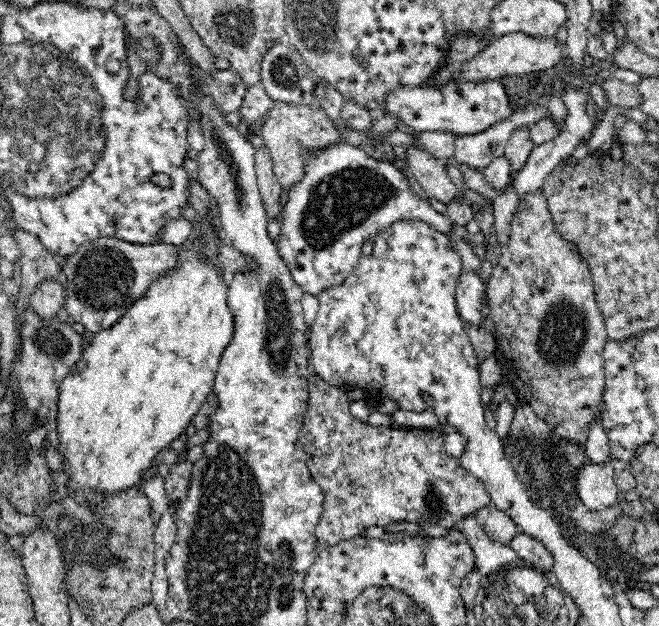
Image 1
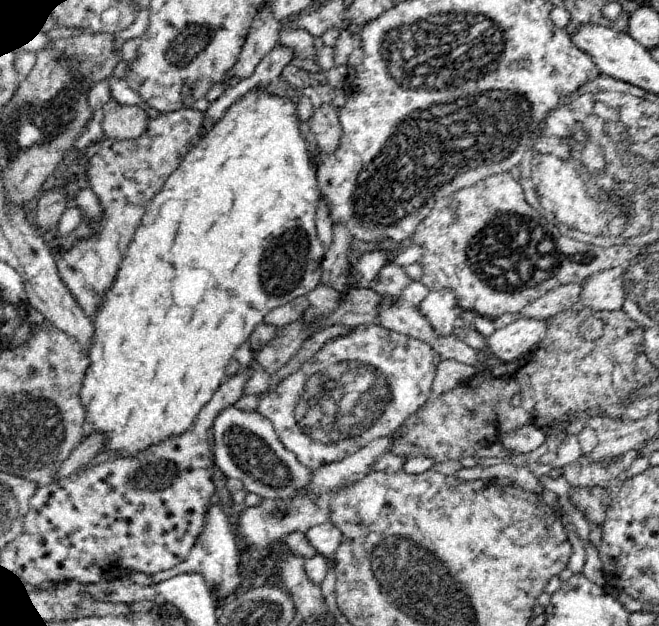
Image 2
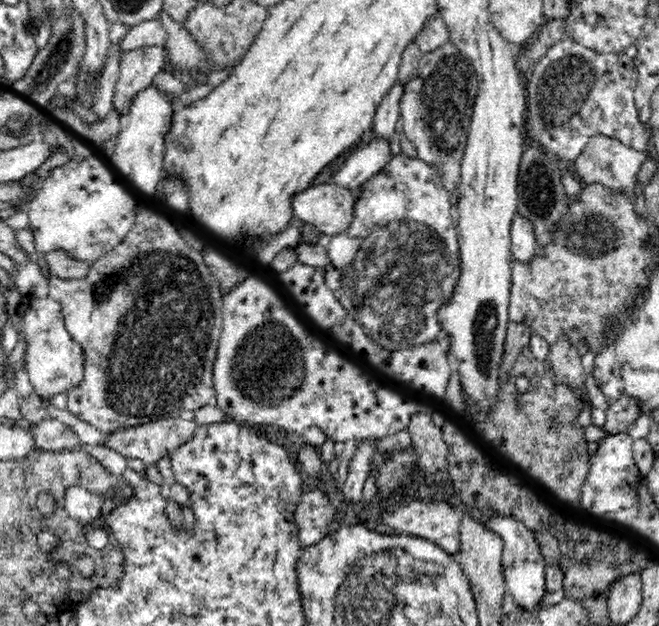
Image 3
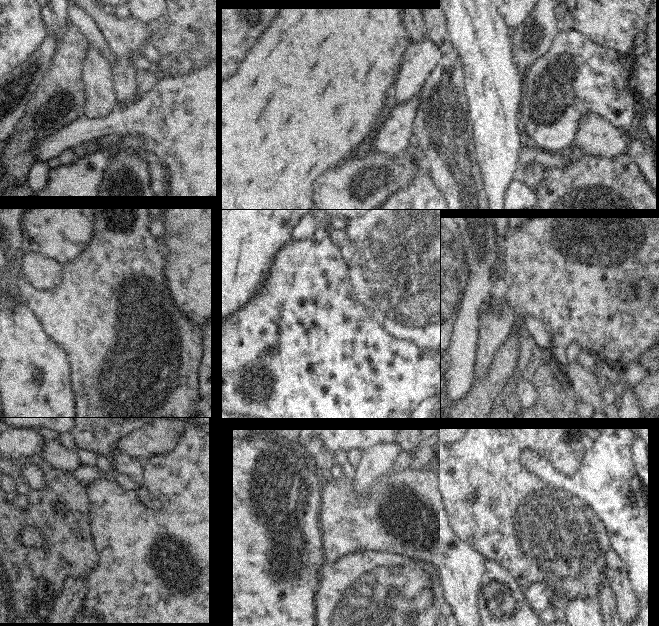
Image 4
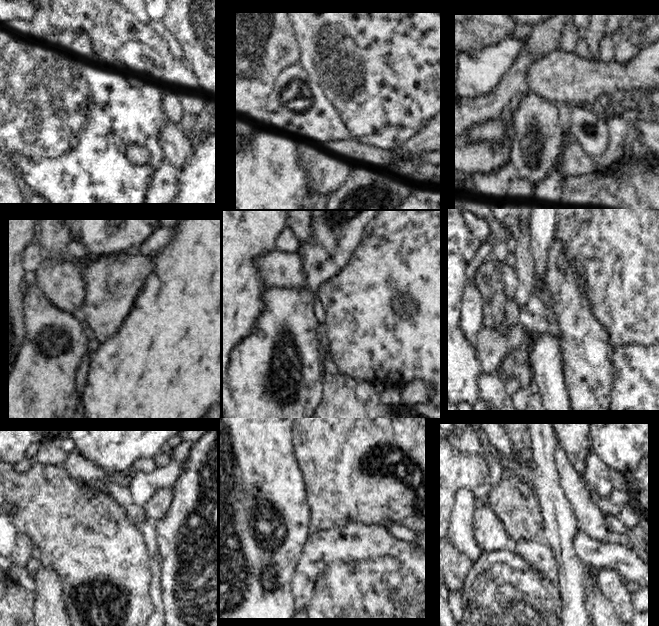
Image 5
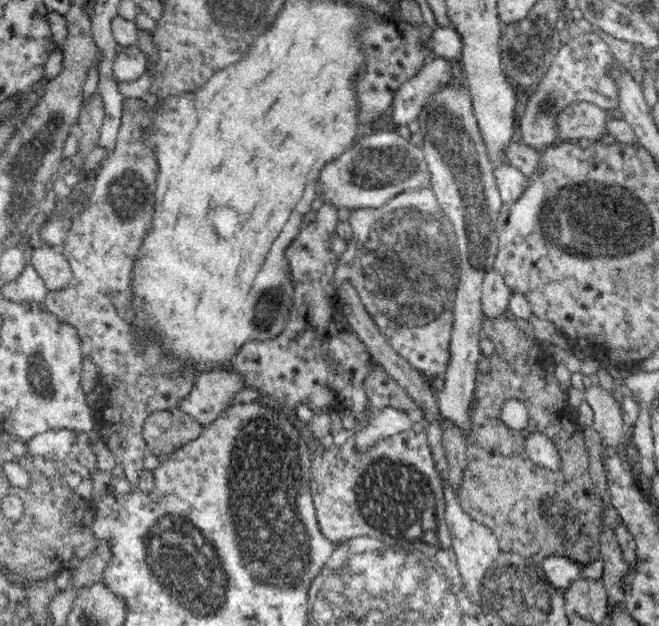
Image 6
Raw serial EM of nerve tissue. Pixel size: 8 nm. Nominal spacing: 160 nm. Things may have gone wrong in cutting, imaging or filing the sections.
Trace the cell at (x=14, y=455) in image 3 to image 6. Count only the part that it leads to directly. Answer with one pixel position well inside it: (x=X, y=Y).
(x=48, y=451)

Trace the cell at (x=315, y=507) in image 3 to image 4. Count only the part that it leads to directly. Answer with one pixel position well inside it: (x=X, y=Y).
(x=406, y=514)

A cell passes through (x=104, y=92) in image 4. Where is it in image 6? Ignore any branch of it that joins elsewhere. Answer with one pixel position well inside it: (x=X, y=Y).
(x=93, y=114)

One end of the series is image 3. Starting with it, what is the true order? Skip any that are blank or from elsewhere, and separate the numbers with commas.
3, 4, 6, 2, 5, 1

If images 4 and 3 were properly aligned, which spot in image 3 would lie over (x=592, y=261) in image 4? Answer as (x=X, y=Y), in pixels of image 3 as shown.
(x=584, y=263)

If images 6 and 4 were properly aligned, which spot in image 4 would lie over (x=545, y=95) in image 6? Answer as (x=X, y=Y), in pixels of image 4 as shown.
(x=541, y=95)

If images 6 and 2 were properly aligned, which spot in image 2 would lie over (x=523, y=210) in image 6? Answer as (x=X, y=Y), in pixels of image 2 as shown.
(x=366, y=529)

